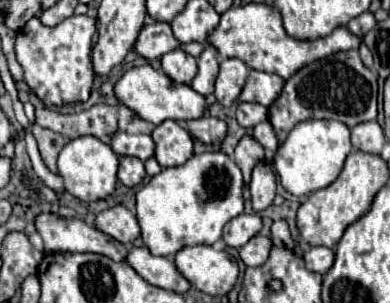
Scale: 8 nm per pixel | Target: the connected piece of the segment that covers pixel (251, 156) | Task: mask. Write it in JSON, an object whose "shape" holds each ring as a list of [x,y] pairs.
{"shape":[[[244,136],[234,152],[234,160],[242,170],[244,184],[249,186],[252,174],[252,168],[258,160],[264,158],[264,148],[258,144],[258,140],[254,136]]]}

